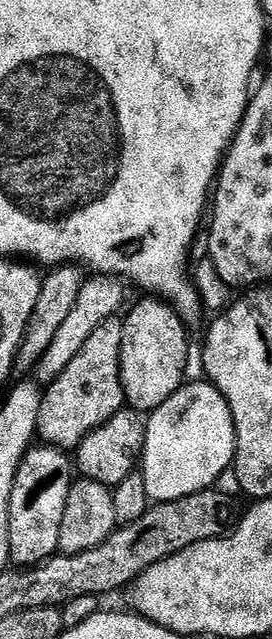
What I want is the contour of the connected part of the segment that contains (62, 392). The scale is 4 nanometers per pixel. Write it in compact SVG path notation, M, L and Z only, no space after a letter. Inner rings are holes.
M123 318L106 320L101 327L94 329L94 333L90 333L90 341L82 345L78 357L74 357L64 372L47 384L42 409L38 413L38 435L45 444L75 449L96 427L110 421L114 413L125 410L124 386L120 376L123 328Z

